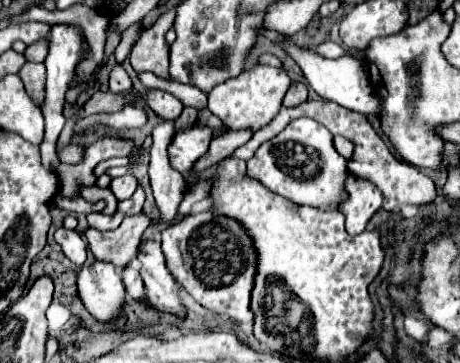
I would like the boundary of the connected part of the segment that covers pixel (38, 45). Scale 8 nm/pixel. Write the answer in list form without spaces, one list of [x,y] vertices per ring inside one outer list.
[[[48,36],[27,47],[24,56],[28,62],[44,62],[48,56]]]

